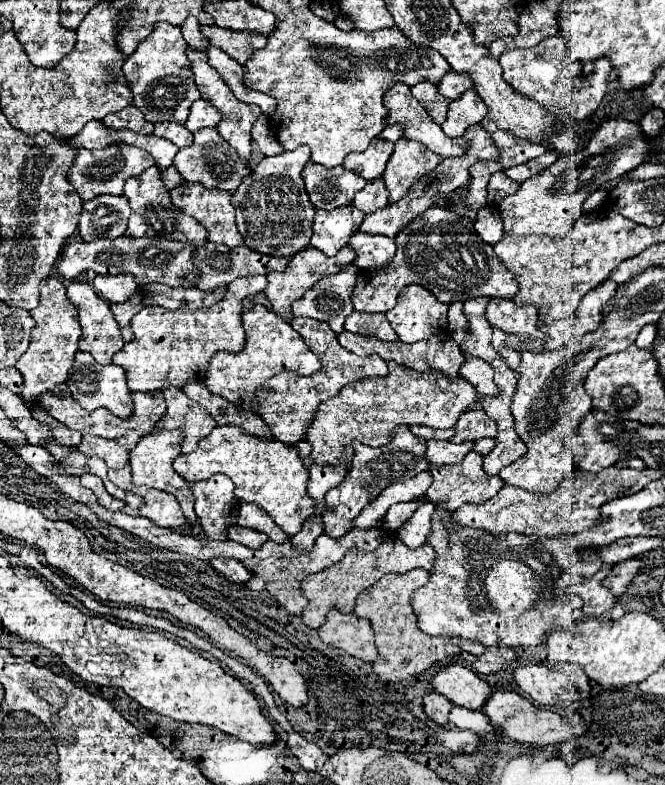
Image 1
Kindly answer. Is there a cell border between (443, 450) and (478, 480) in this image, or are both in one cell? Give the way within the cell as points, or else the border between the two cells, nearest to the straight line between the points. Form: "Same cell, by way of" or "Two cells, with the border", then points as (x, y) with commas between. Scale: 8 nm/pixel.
Two cells, with the border (431, 468), (439, 467), (442, 465), (457, 465), (458, 463), (462, 462), (462, 459), (464, 459), (464, 457), (470, 451), (473, 450)

